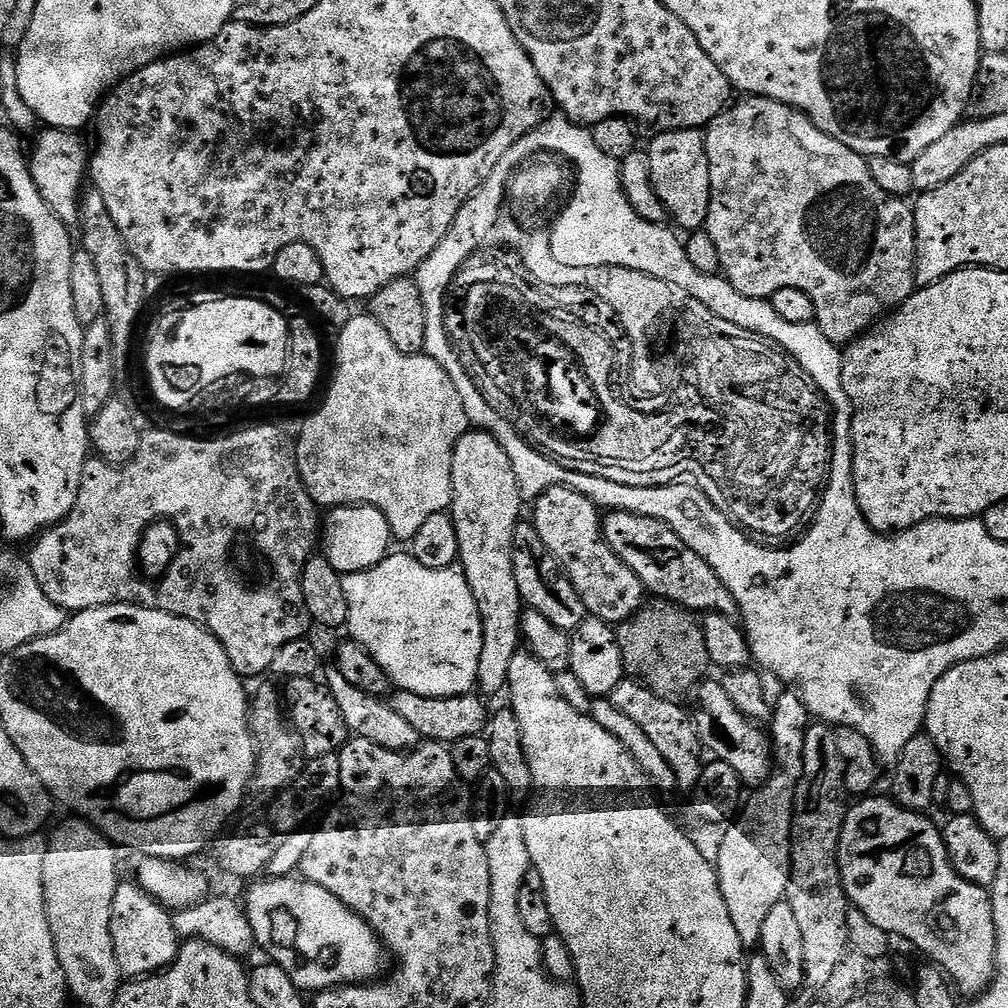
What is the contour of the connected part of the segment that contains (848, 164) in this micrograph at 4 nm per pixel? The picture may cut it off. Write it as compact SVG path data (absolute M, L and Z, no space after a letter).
M745 95L737 99L735 103L719 112L704 132L704 141L706 142L706 162L710 162L710 210L708 211L708 223L706 231L710 234L710 238L714 242L714 247L718 250L718 258L720 259L720 272L724 279L730 282L730 286L734 286L734 290L738 290L738 294L746 294L746 298L758 298L759 300L768 300L778 290L802 290L802 294L806 294L810 298L810 302L814 302L814 314L816 315L815 324L822 330L822 334L826 334L826 338L830 338L830 342L837 346L847 346L856 339L857 336L863 336L869 328L873 327L881 318L888 315L889 312L897 309L900 305L905 304L911 298L913 292L916 291L918 285L916 283L916 213L913 205L907 199L899 196L891 196L886 194L886 190L880 189L874 183L874 177L870 175L870 166L868 160L861 156L859 152L850 150L850 146L846 146L842 142L838 142L836 136L826 134L822 129L814 123L810 117L800 111L799 108L792 107L791 104L783 104L777 100L771 100L768 96L749 96Z

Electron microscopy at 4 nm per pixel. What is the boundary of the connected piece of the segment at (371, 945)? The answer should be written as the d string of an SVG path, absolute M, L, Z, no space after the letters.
M264 878L249 888L252 889L248 892L246 911L257 945L268 951L267 959L271 963L282 966L282 970L290 974L294 986L298 986L301 992L319 994L329 988L366 984L381 975L379 972L384 964L386 948L380 937L358 913L346 907L334 894L330 894L330 890L303 878Z

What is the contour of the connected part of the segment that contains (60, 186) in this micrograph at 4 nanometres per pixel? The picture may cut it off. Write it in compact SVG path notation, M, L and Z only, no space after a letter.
M45 127L36 140L36 149L30 152L30 167L38 194L50 206L50 210L63 224L76 226L80 223L80 201L90 172L90 148L84 145L81 133L66 128Z

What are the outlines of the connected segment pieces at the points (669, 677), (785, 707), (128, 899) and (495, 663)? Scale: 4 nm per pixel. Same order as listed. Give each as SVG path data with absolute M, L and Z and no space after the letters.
M659 598L645 603L639 612L635 612L632 617L616 628L616 637L618 646L622 650L625 673L631 679L638 680L650 690L654 690L654 694L667 700L683 701L683 696L692 687L695 689L705 679L703 676L707 674L708 668L710 669L710 661L706 654L704 625L698 619L697 613L689 612L680 604L672 604L668 600Z
M784 691L788 692L782 693L777 700L775 697L770 721L774 757L772 775L753 791L756 793L749 800L747 797L742 811L727 829L729 832L720 844L720 853L714 856L722 898L726 898L726 910L730 910L734 930L738 930L738 938L742 938L748 950L759 945L766 917L788 894L792 865L792 811L796 805L796 787L802 778L804 743L810 717L799 691Z
M135 882L121 883L116 891L112 907L112 937L118 966L128 978L147 978L163 972L175 962L182 947L173 913Z
M469 430L464 433L462 438L458 438L458 446L454 450L454 462L452 463L452 507L450 515L454 522L454 530L458 530L458 550L460 551L460 559L458 567L464 571L466 582L470 582L470 594L474 594L474 602L478 606L478 614L482 618L482 654L478 657L478 678L476 679L476 688L479 695L484 698L488 696L496 696L505 691L510 678L510 665L514 663L514 654L522 651L522 633L520 631L520 619L524 616L526 605L524 599L520 596L518 590L518 578L514 578L514 558L512 557L512 547L514 546L514 530L522 523L520 516L520 503L522 497L520 494L520 480L514 478L514 466L510 466L510 458L506 458L506 450L502 450L502 446L489 432L479 430Z

